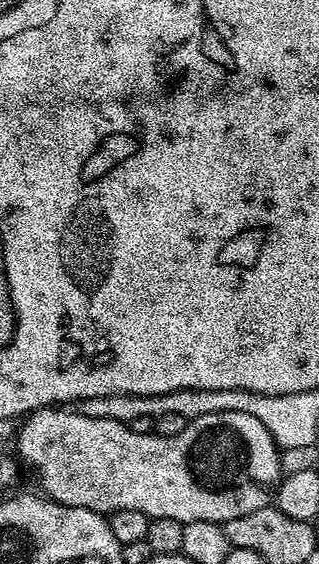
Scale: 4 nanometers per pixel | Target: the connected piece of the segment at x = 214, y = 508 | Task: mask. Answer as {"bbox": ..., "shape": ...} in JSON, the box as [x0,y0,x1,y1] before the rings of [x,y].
{"bbox":[16,407,284,525],"shape":[[[42,407],[39,411],[30,412],[29,415],[21,420],[21,423],[16,431],[16,440],[18,439],[18,451],[16,450],[16,455],[29,470],[30,467],[34,470],[34,475],[38,478],[39,485],[42,486],[39,487],[41,494],[45,495],[48,499],[54,499],[64,505],[83,507],[84,509],[92,509],[93,511],[103,513],[119,511],[120,509],[136,509],[140,513],[144,513],[151,520],[168,517],[183,524],[191,523],[192,521],[212,521],[213,523],[224,525],[236,517],[244,517],[248,513],[256,513],[256,509],[264,509],[271,506],[272,489],[277,488],[284,475],[278,444],[274,442],[274,438],[268,433],[268,429],[264,429],[263,422],[256,421],[256,417],[252,413],[232,413],[231,411],[204,413],[200,417],[187,421],[184,429],[180,429],[178,435],[132,433],[129,425],[120,421],[88,417],[78,409],[55,409],[52,407]]]}

